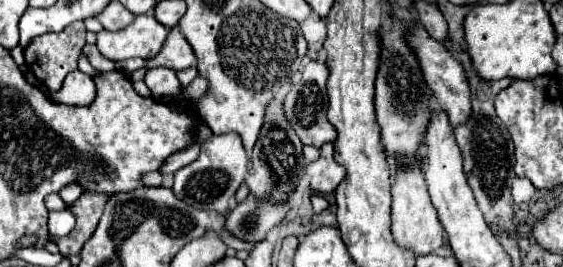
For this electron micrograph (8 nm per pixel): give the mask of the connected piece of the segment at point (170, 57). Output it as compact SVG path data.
M178 26L170 28L168 38L166 38L162 50L160 50L160 56L152 58L146 66L148 68L164 66L164 68L170 68L174 72L180 72L180 70L186 70L190 66L196 66L196 56L194 56L190 44L186 42L186 38L182 36Z

